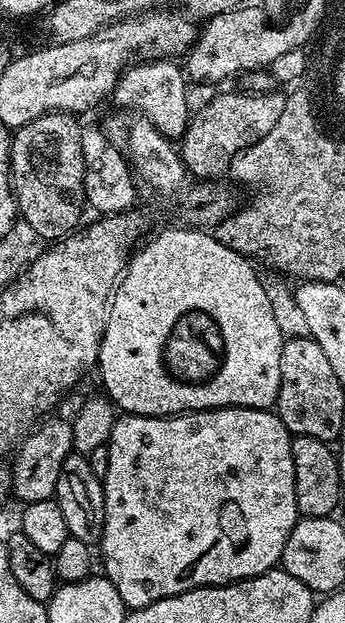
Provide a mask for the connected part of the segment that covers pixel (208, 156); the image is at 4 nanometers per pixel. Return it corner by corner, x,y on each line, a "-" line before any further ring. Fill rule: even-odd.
235,91
236,93
220,93
212,97
200,110
191,114
188,126
184,128
183,137
179,138
178,148
180,158
184,160
184,168
189,174
200,177
196,179
220,179
227,174
232,160
239,153
244,152
274,123
284,110
285,94
280,91
271,93
249,93

